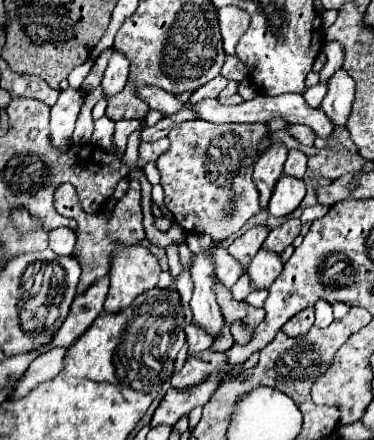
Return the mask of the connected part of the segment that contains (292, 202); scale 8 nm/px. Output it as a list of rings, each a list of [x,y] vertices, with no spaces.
[[[282,176],[278,180],[278,186],[274,188],[272,198],[270,198],[268,212],[272,216],[276,216],[276,218],[288,216],[288,214],[292,214],[300,206],[304,194],[306,194],[306,184],[304,182],[298,182],[296,178]]]

